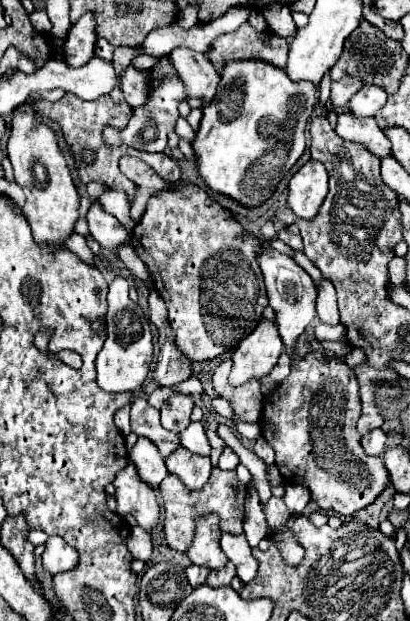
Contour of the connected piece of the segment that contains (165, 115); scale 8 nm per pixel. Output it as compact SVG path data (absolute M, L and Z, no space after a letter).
M169 55L161 57L157 61L157 65L151 67L149 71L151 71L151 75L155 75L155 91L151 91L151 99L147 99L147 103L143 103L143 107L137 107L133 111L133 117L129 119L125 129L103 127L103 139L109 147L127 145L127 147L133 147L133 149L139 149L139 151L151 151L151 153L165 151L167 137L169 137L171 131L175 131L177 119L181 117L177 105L181 101L185 101L187 95L185 95L185 89L183 89L183 81L179 79Z

